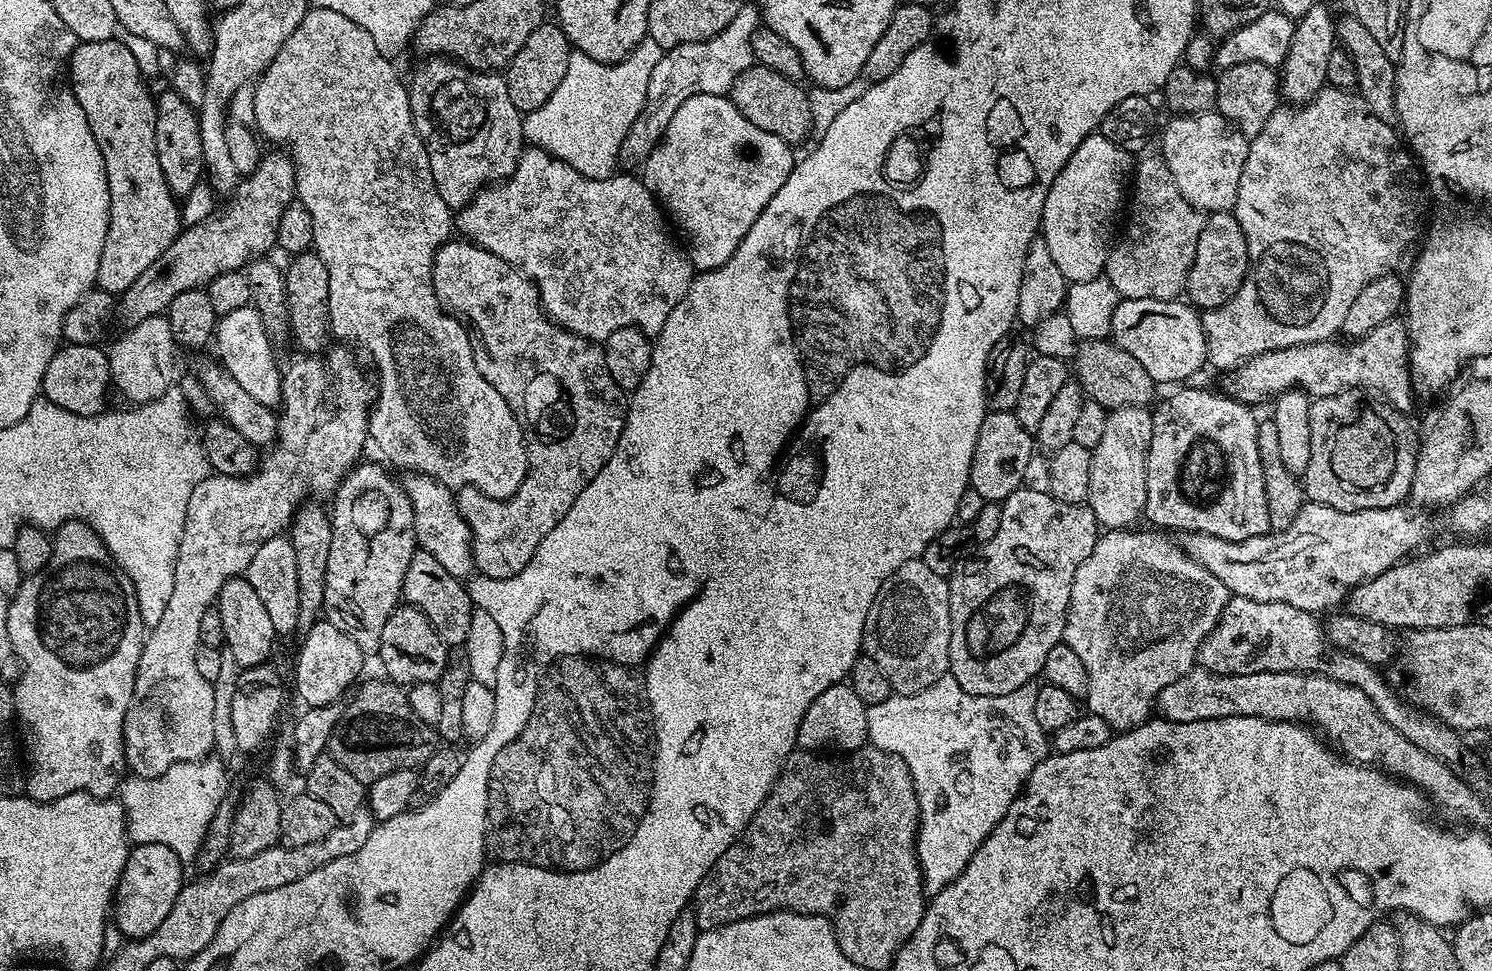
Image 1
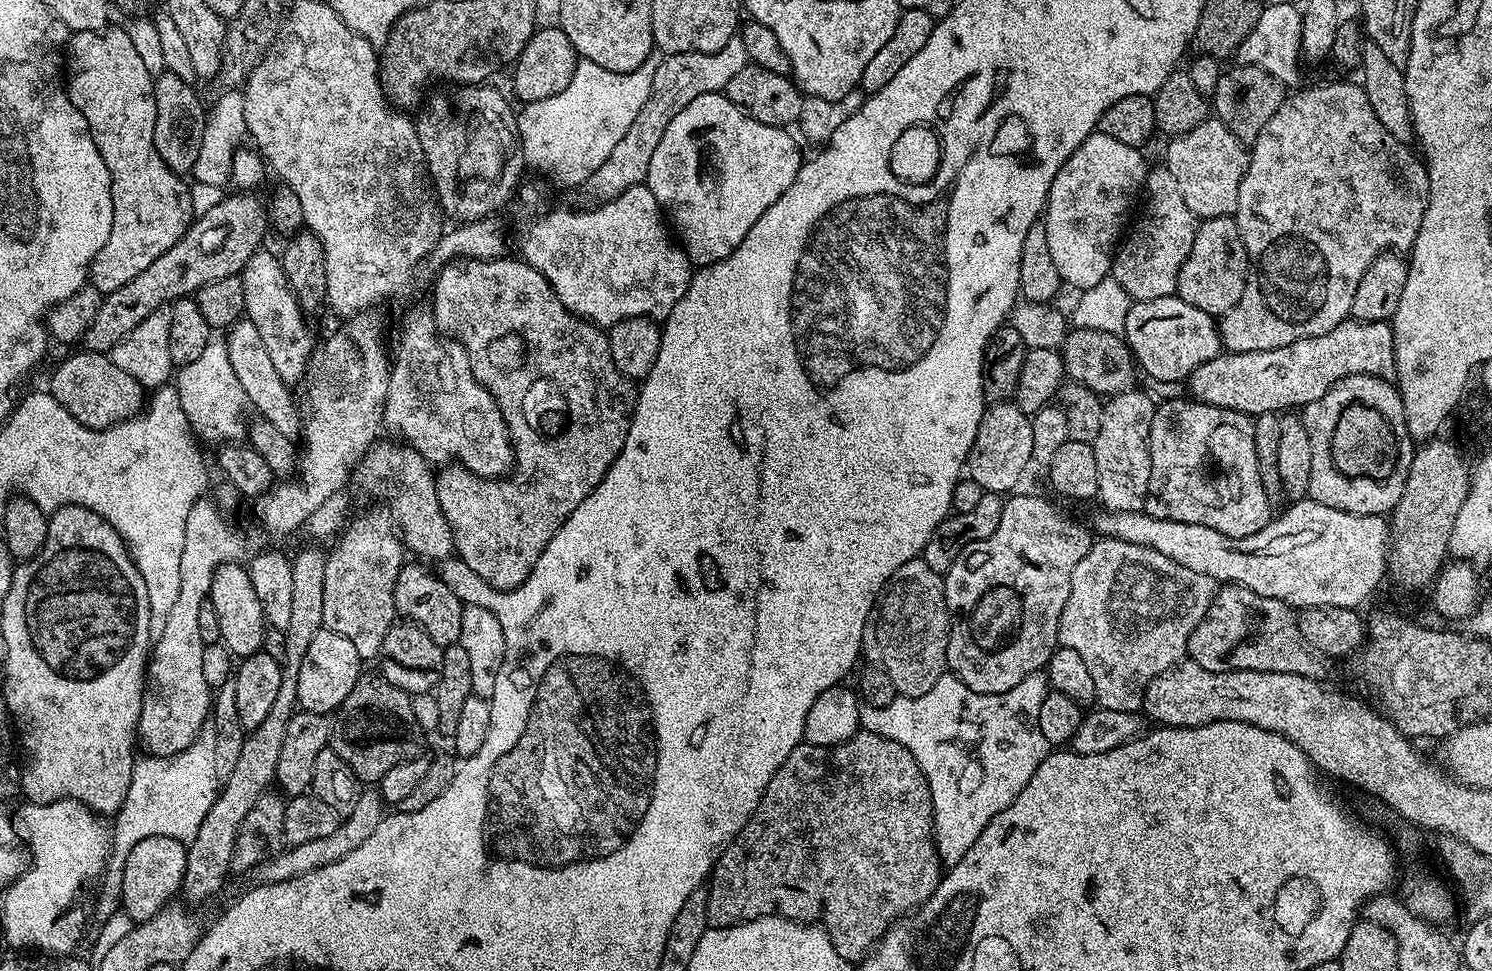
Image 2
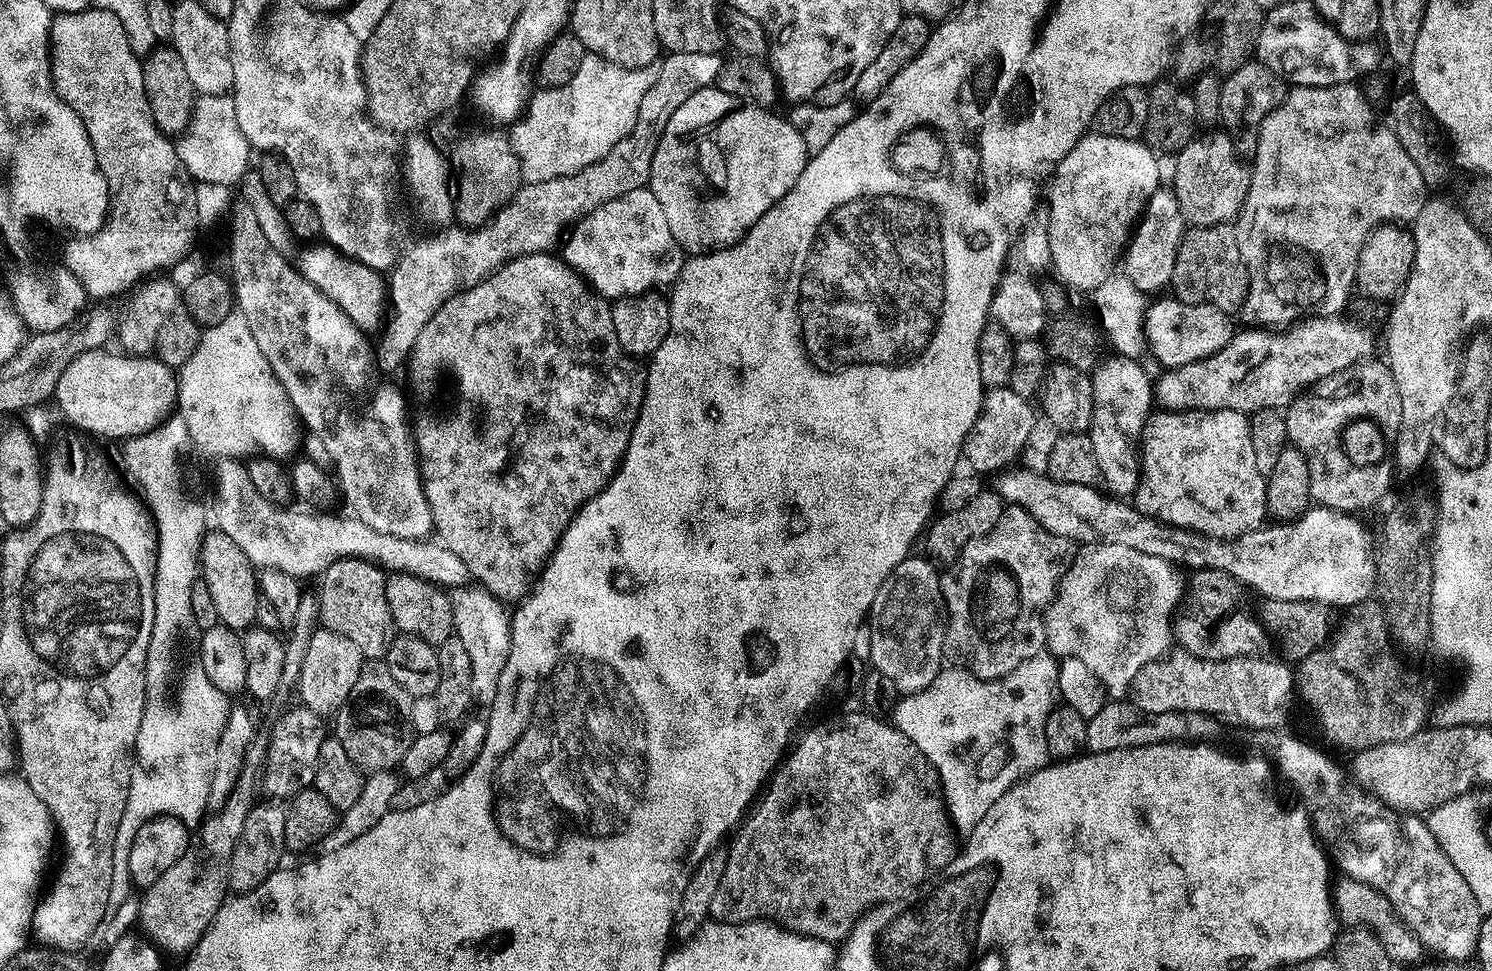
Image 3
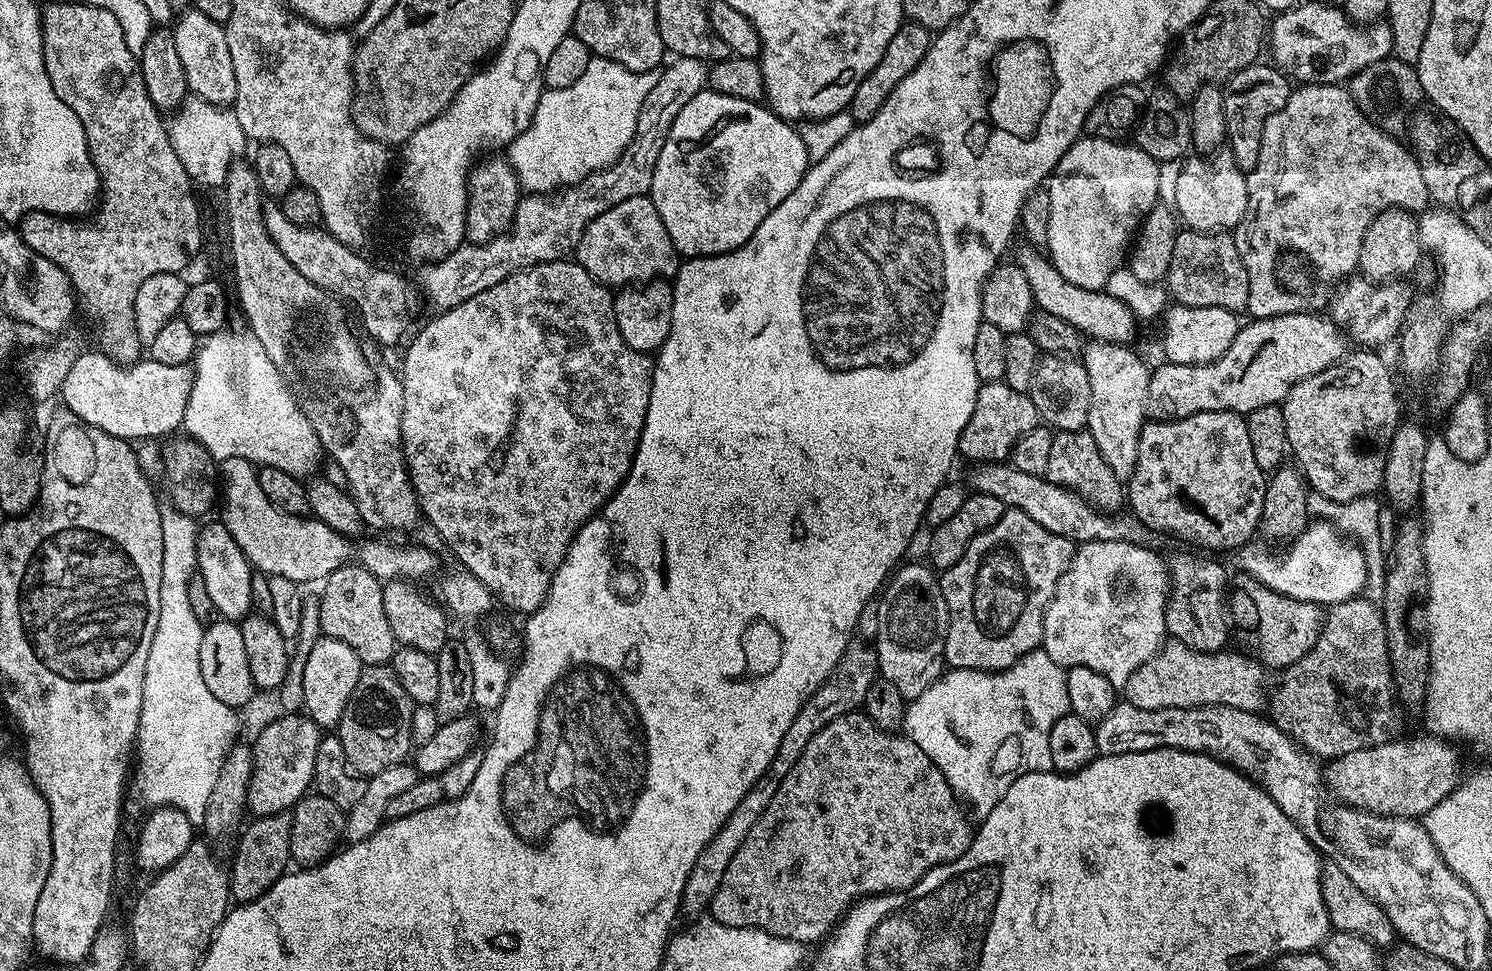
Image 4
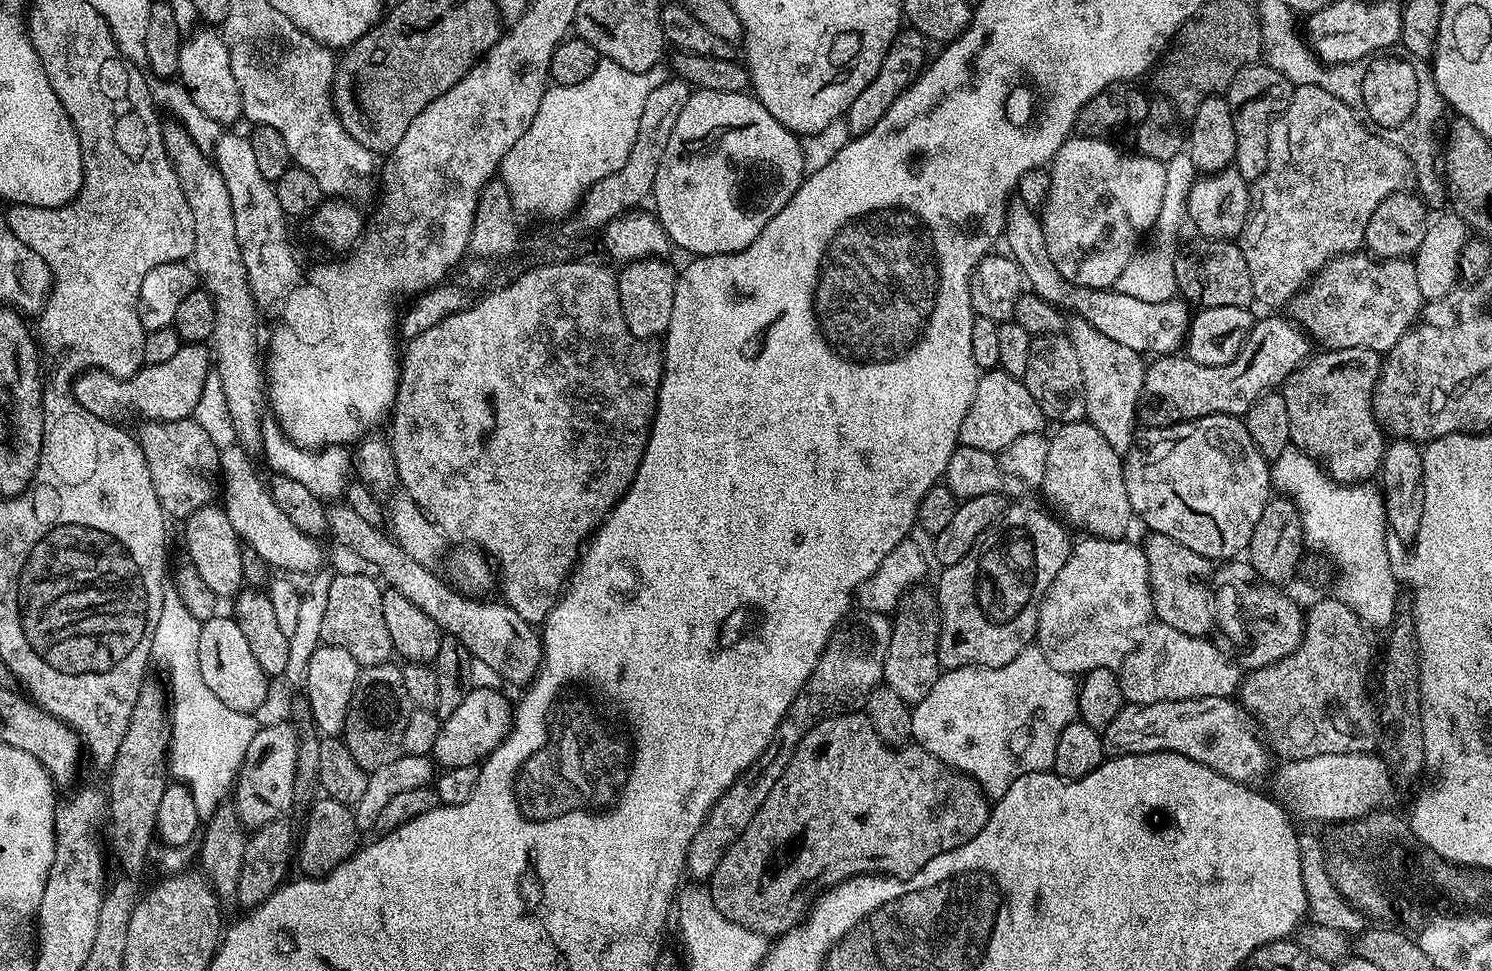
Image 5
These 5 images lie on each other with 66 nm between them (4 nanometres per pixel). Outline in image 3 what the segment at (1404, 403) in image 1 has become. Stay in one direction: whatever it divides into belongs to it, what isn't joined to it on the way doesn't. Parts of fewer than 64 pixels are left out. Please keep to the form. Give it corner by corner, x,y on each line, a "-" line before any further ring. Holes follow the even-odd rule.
1343,315
1309,318
1277,334
1270,330
1237,331
1232,341
1222,346
1222,350
1198,362
1161,371
1160,380
1158,376
1154,384
1155,403
1169,412
1234,410
1251,414
1267,408
1287,409
1297,396
1309,391
1320,380
1325,380
1338,370
1346,370
1351,364
1361,363
1375,353
1372,351
1378,348
1378,340
1372,337
1371,330
1344,319

